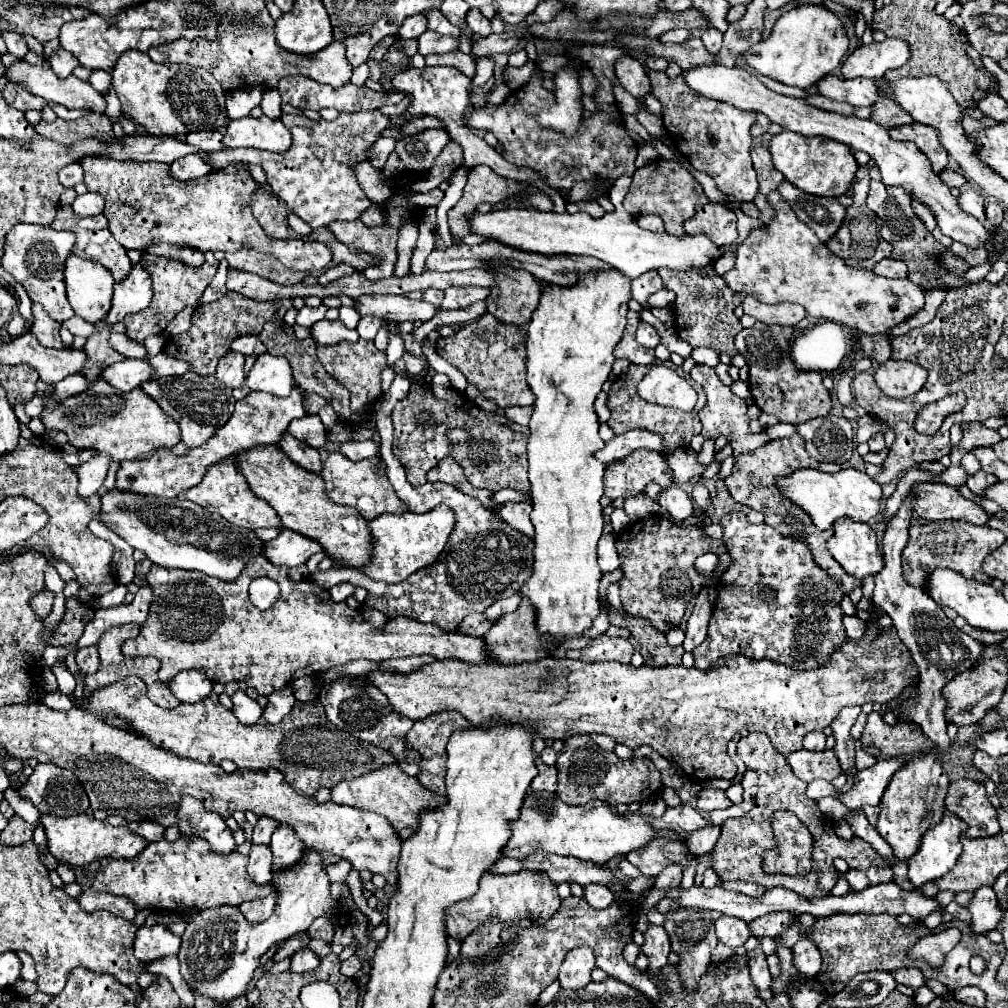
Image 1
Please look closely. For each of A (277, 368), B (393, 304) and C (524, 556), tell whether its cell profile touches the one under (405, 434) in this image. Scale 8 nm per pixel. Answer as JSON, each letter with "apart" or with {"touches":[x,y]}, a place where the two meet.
{"A":"apart","B":"apart","C":{"touches":[392,440]}}

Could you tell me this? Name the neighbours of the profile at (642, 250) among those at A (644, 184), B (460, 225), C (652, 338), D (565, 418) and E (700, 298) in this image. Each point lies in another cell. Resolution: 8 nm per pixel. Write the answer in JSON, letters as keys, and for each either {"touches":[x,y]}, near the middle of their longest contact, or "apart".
{"A":{"touches":[624,198]},"B":{"touches":[467,220]},"C":"apart","D":{"touches":[621,272]},"E":{"touches":[692,268]}}

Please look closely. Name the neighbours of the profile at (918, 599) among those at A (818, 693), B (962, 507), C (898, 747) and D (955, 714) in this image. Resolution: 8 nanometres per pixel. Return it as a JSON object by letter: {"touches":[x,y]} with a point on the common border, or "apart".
{"A":{"touches":[909,652]},"B":{"touches":[913,502]},"C":{"touches":[920,731]},"D":{"touches":[948,682]}}

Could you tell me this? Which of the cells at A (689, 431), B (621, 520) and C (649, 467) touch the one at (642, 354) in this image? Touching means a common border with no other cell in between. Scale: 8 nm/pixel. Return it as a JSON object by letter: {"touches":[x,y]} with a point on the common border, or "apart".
{"A":{"touches":[638,364]},"B":"apart","C":"apart"}

